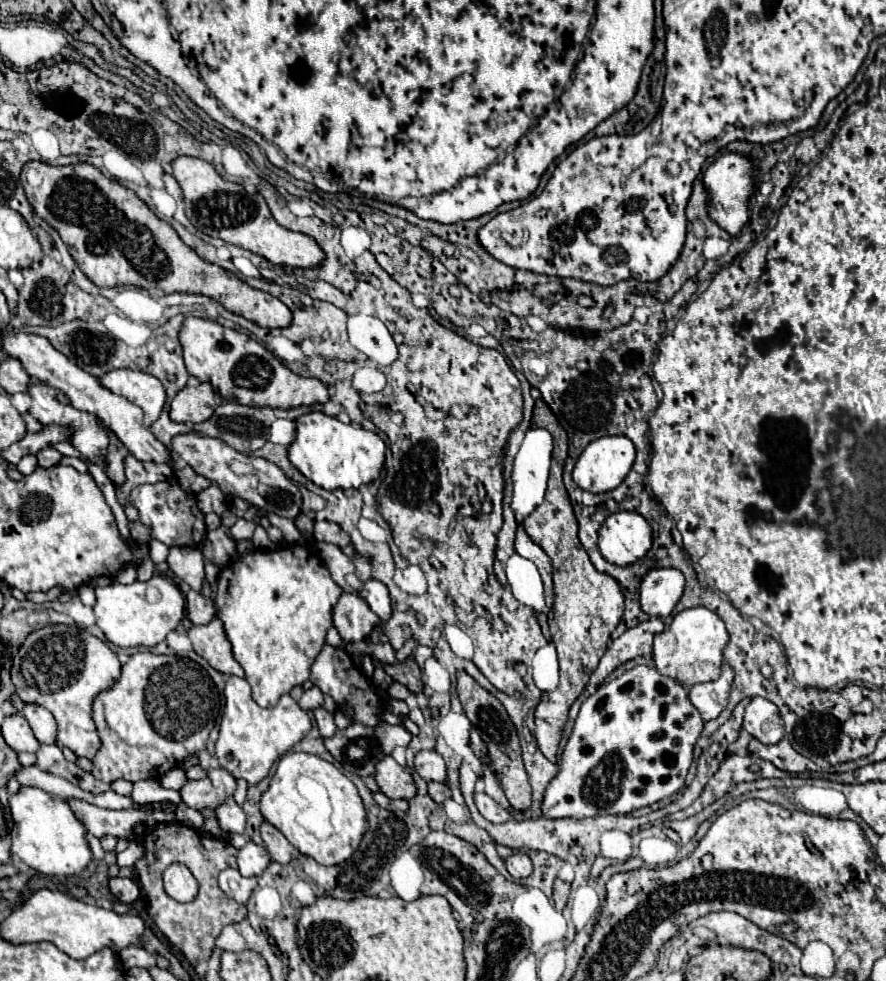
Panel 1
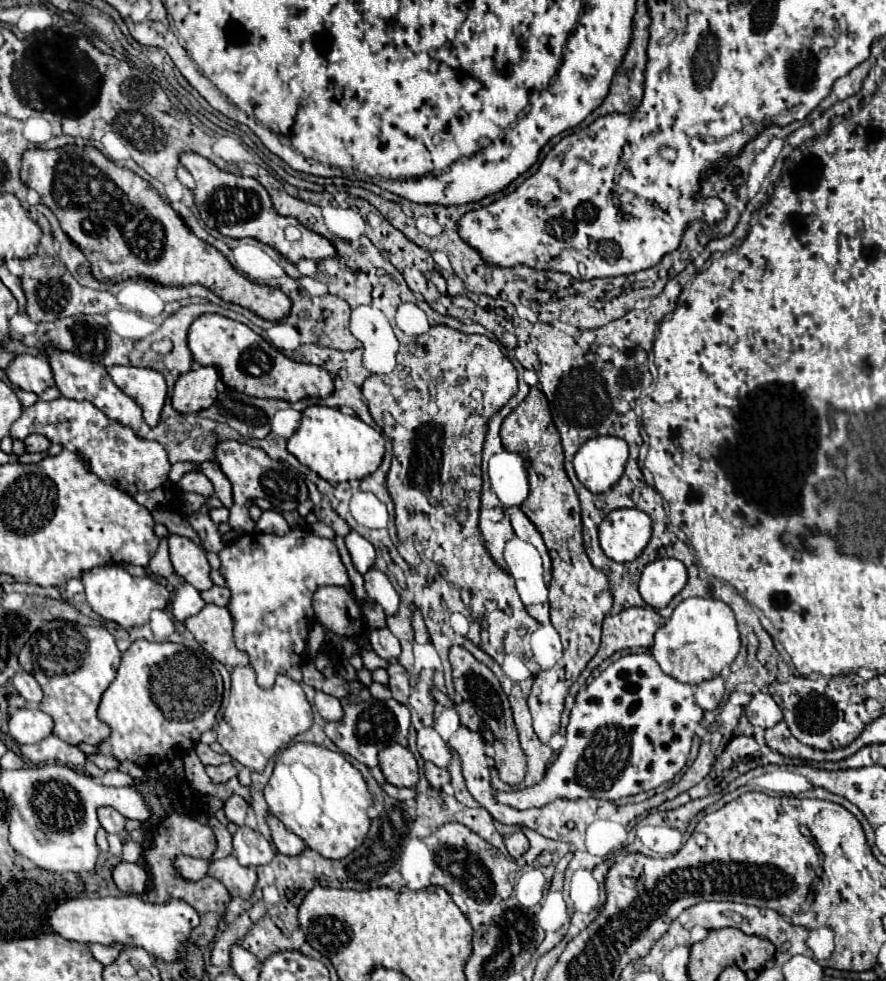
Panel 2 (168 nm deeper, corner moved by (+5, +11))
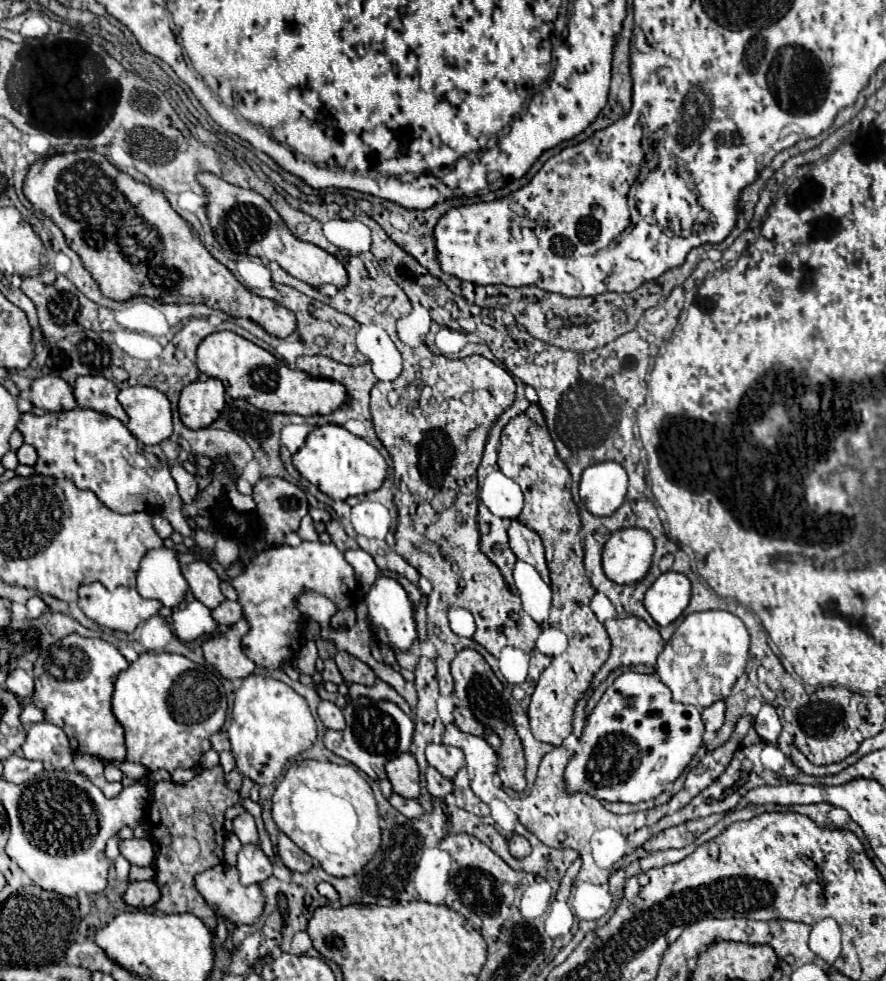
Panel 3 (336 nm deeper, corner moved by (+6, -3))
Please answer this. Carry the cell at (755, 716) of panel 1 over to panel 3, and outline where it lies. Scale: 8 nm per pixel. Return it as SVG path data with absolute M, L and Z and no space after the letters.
M762 705L762 709L760 709L760 713L756 715L756 719L754 719L754 729L756 729L756 733L766 741L766 743L774 743L778 737L780 737L780 733L782 733L782 723L780 723L780 719L778 719L778 713L776 713L776 709L772 707L772 705Z

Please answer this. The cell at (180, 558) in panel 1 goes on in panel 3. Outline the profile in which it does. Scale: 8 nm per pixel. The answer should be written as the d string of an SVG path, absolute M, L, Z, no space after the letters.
M192 561L188 565L182 565L182 575L192 595L202 601L208 609L214 609L226 599L220 591L220 579L216 571L206 561Z

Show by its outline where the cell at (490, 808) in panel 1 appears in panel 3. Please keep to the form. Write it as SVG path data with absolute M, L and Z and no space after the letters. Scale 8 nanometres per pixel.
M626 671L616 677L588 715L580 751L564 769L564 789L570 795L580 791L608 803L654 799L686 769L702 745L702 735L704 723L698 707L674 703L672 693L656 675Z

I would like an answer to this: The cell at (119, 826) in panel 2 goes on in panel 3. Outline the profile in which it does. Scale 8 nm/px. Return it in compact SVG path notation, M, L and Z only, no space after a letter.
M130 839L130 841L120 841L118 843L120 853L130 861L130 865L152 865L154 859L154 849L148 839Z

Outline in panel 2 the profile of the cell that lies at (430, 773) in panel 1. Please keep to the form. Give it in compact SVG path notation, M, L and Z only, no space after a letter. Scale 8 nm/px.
M425 727L417 733L417 749L425 761L437 767L447 767L451 761L451 749L433 727Z

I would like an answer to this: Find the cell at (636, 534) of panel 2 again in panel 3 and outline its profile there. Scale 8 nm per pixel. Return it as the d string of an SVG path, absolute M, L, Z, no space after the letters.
M626 527L614 531L602 551L602 567L608 579L620 585L640 581L652 563L654 539L648 531Z

